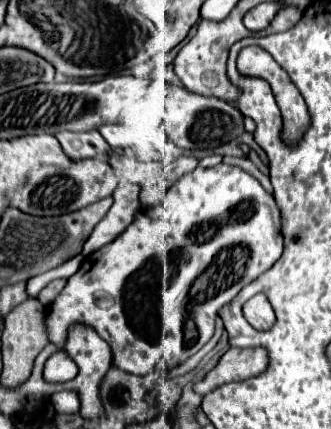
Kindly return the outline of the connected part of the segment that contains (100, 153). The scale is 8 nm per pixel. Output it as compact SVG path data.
M60 131L60 135L56 135L56 139L62 143L64 151L70 153L72 159L104 157L112 151L112 147L104 141L104 137L98 131L86 131L86 133Z

